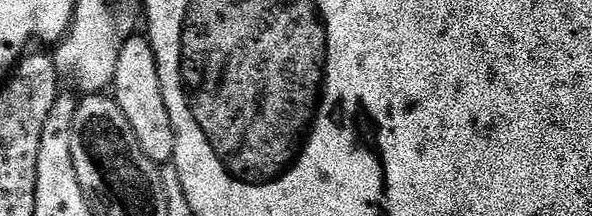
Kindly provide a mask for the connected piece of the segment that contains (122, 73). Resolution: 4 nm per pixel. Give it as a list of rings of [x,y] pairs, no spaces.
[[[131,36],[123,41],[117,62],[114,99],[122,116],[129,121],[130,128],[137,137],[137,144],[145,156],[155,164],[168,164],[173,161],[176,137],[172,131],[172,121],[166,112],[152,46],[147,37],[138,37]]]

